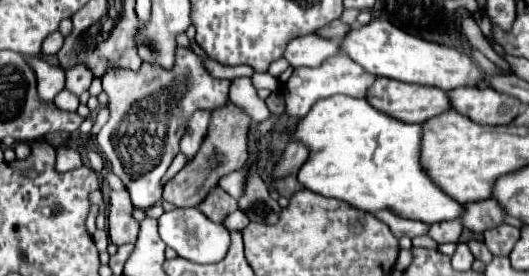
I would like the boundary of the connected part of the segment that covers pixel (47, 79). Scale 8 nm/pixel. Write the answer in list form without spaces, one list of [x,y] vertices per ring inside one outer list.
[[[25,56],[25,58],[29,58],[29,66],[35,72],[39,100],[51,104],[55,96],[65,88],[65,72],[59,66],[49,64],[45,58],[39,56]]]

